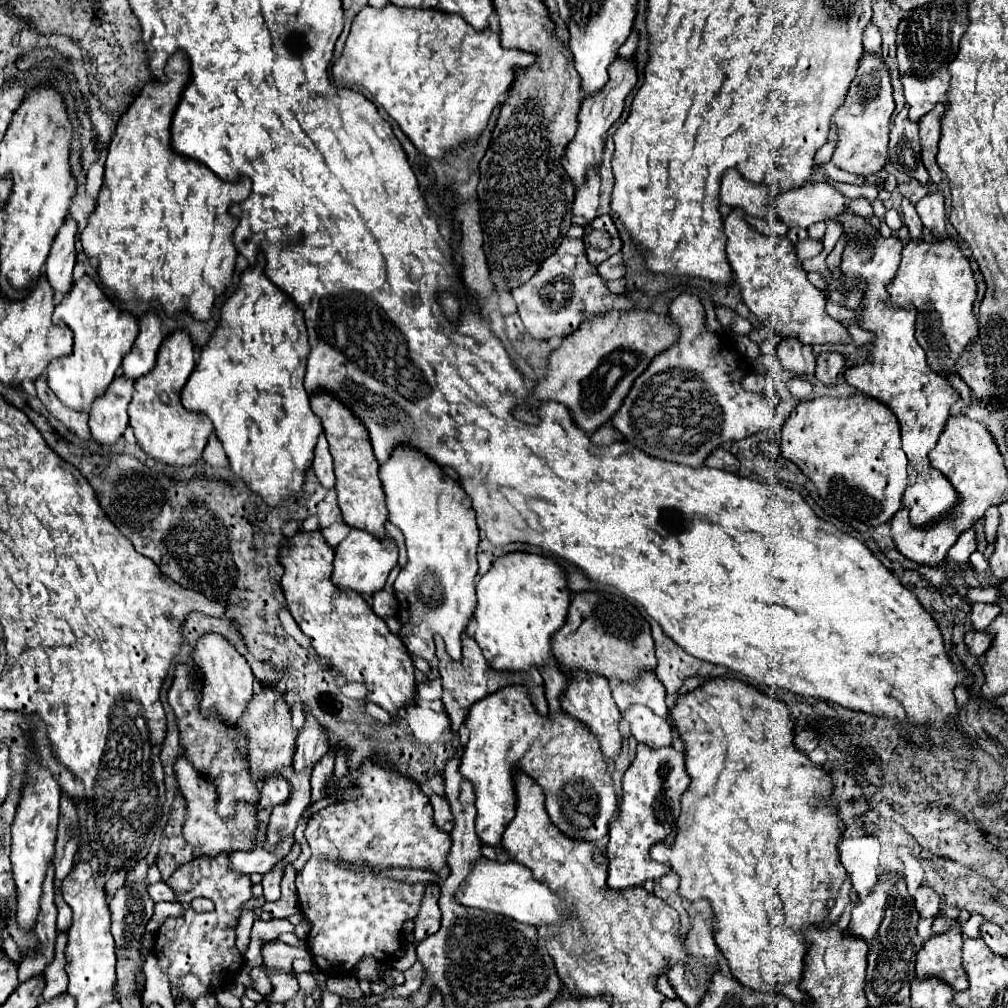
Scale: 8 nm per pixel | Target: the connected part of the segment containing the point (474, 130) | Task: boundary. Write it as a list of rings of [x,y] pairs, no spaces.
[[[389,3],[383,9],[363,7],[359,11],[353,19],[343,55],[333,65],[333,77],[349,87],[365,87],[421,153],[441,159],[449,147],[475,141],[481,135],[491,111],[505,99],[515,71],[527,69],[535,59],[533,53],[501,47],[499,33],[489,27],[485,31],[475,31],[465,19],[437,9],[405,9]]]

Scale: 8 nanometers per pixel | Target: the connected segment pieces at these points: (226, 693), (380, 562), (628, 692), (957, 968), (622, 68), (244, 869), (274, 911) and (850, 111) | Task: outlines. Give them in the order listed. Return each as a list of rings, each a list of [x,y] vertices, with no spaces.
[[[205,633],[199,637],[191,657],[195,659],[195,663],[201,667],[201,671],[205,671],[205,687],[203,687],[203,701],[201,707],[205,713],[217,713],[223,719],[235,723],[241,713],[247,709],[247,703],[253,695],[253,673],[249,663],[245,661],[243,655],[239,655],[235,651],[235,647],[217,633]]]
[[[351,529],[351,533],[335,547],[335,569],[333,583],[343,589],[353,589],[361,595],[377,593],[383,589],[391,569],[397,565],[397,545],[391,537],[377,539],[361,529]]]
[[[645,671],[637,683],[613,683],[613,699],[621,711],[639,703],[649,707],[659,717],[667,715],[665,687],[657,679],[655,671]]]
[[[961,923],[951,925],[945,933],[933,935],[917,953],[917,977],[939,977],[955,991],[967,989],[969,979],[961,965],[961,945]]]
[[[617,57],[613,61],[613,67],[609,67],[609,83],[605,83],[605,87],[601,91],[597,91],[597,95],[587,95],[581,103],[577,121],[577,133],[573,137],[573,141],[567,147],[565,153],[565,171],[569,173],[569,177],[573,179],[575,187],[579,187],[585,181],[585,175],[589,169],[597,169],[601,165],[601,157],[603,157],[603,139],[607,129],[619,119],[621,111],[623,111],[623,103],[625,97],[629,95],[629,91],[635,87],[637,83],[637,71],[635,71],[635,61],[633,59],[623,59]]]
[[[290,835],[278,844],[274,851],[265,851],[265,849],[257,847],[249,853],[235,853],[229,859],[231,859],[231,865],[245,875],[251,875],[251,873],[263,875],[263,873],[271,871],[275,863],[278,863],[290,852],[294,842],[294,835]]]
[[[293,865],[285,869],[285,875],[281,879],[281,899],[273,903],[265,903],[263,911],[269,911],[273,917],[289,917],[293,913],[301,913],[297,893],[295,893],[295,871]]]
[[[865,53],[857,65],[857,77],[853,79],[843,107],[833,115],[833,125],[837,127],[837,145],[833,153],[833,163],[855,175],[877,175],[887,163],[887,143],[889,143],[889,119],[895,109],[891,95],[891,79],[885,61],[879,55]]]

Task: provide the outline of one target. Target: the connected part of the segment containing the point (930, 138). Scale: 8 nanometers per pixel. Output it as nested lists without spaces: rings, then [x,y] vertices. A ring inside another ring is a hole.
[[[937,103],[933,111],[925,113],[919,119],[919,131],[921,131],[921,159],[925,169],[929,171],[929,177],[933,183],[941,183],[943,171],[939,169],[935,155],[937,155],[937,143],[939,143],[939,133],[941,133],[941,115],[945,111],[943,103]]]

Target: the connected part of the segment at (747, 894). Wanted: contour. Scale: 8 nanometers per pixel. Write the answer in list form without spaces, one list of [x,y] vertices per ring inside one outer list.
[[[705,679],[701,685],[697,685],[693,691],[679,693],[673,707],[669,707],[669,717],[675,723],[673,727],[679,733],[679,739],[685,747],[685,771],[691,777],[689,789],[681,797],[681,815],[677,817],[677,835],[671,845],[655,843],[651,847],[651,857],[655,861],[667,861],[673,871],[681,877],[679,893],[683,899],[701,899],[705,897],[714,913],[714,937],[717,946],[725,955],[729,969],[737,981],[741,981],[747,987],[759,989],[759,991],[775,991],[785,997],[789,997],[795,1003],[805,1003],[805,993],[799,989],[799,981],[803,975],[803,957],[807,953],[807,939],[801,933],[801,927],[807,925],[823,925],[829,927],[839,921],[845,905],[849,905],[849,889],[851,879],[845,871],[845,867],[839,861],[839,839],[845,833],[845,823],[839,817],[837,805],[831,801],[833,783],[829,773],[823,771],[821,765],[811,763],[811,759],[799,751],[793,743],[793,719],[789,715],[787,705],[781,699],[775,699],[767,693],[761,693],[753,685],[747,685],[737,679]]]

